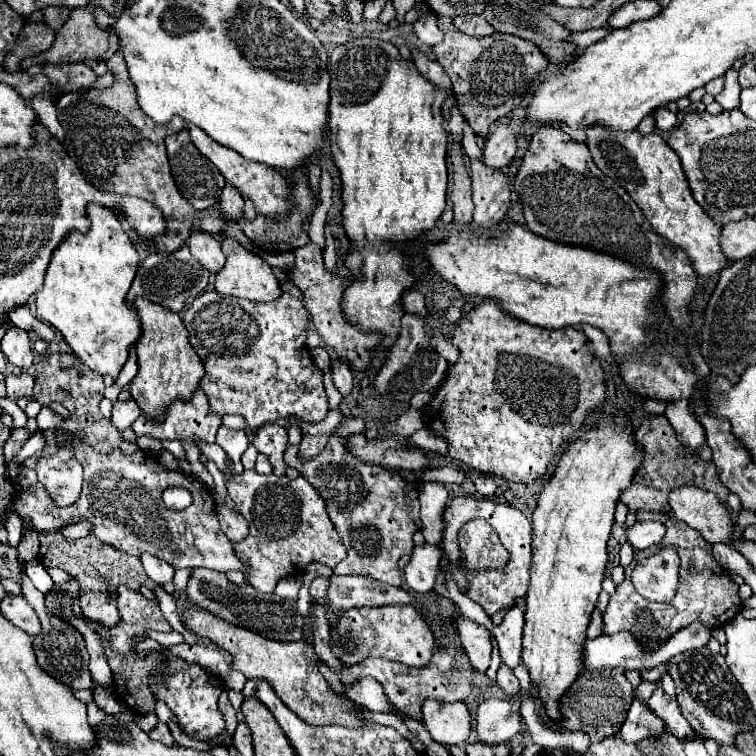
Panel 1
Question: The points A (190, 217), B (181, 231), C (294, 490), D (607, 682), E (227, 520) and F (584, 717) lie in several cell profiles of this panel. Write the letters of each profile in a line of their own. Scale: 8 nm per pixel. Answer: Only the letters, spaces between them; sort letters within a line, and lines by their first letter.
A B
C
D F
E

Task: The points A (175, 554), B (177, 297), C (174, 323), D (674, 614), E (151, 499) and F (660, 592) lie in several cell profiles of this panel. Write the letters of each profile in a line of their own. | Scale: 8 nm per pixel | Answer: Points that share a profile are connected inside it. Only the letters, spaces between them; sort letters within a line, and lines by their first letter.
A E
B
C
D
F

